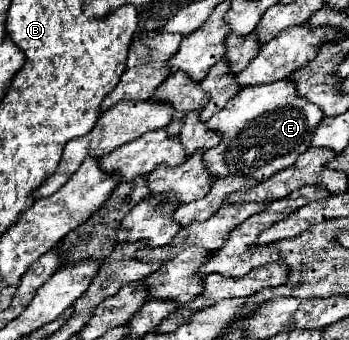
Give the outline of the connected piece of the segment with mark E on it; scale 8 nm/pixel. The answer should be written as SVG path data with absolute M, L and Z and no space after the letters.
M275 81L275 83L267 83L267 85L253 85L253 87L243 87L231 101L227 101L227 105L215 113L209 121L207 121L207 129L213 133L221 135L221 143L209 151L205 151L203 155L203 165L207 169L207 173L211 173L211 177L251 177L255 181L263 181L267 177L271 177L273 173L277 173L279 169L287 169L295 163L297 155L301 155L303 151L307 151L309 141L313 137L315 127L319 125L319 121L323 119L323 113L317 105L305 101L303 97L299 97L295 93L295 85L291 81Z

